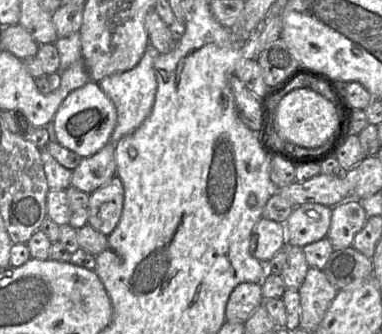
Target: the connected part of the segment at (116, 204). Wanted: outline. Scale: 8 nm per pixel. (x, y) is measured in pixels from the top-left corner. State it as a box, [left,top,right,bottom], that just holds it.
[88,175,124,237]

